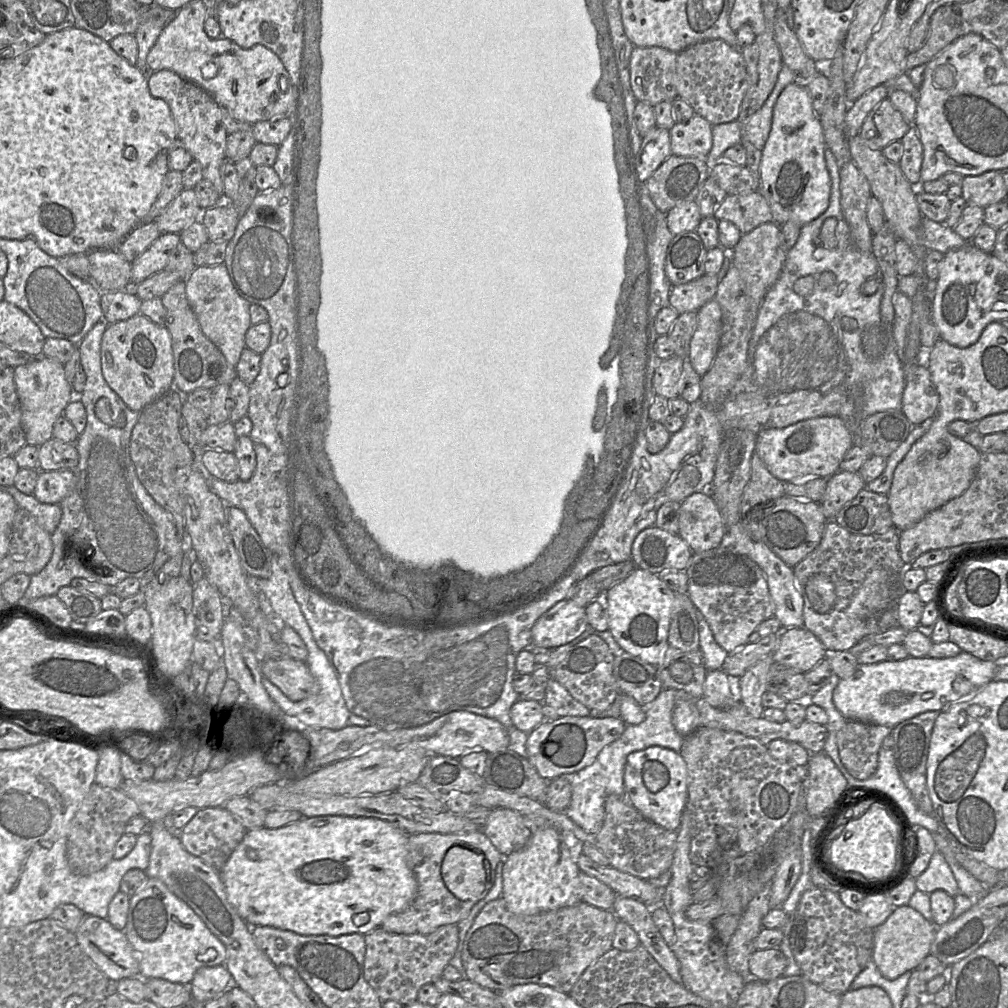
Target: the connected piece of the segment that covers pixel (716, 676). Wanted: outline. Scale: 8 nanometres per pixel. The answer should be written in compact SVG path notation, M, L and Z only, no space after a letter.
M722 669L707 671L705 681L703 684L703 698L710 705L717 707L717 708L730 708L733 705L741 704L741 702L739 702L739 680L735 681L733 678L740 678L740 677L730 677Z

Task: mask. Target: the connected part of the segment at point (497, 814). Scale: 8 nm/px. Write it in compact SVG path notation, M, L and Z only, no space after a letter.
M509 808L492 809L481 830L504 857L523 848L532 835L523 816Z

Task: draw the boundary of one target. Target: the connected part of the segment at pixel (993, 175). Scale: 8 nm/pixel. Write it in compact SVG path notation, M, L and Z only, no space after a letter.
M990 170L980 175L964 176L961 188L967 204L985 208L1002 201L1006 185L999 170Z

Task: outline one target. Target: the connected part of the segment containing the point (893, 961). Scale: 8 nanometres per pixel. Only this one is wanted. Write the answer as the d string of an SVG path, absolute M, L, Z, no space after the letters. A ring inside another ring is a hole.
M908 905L896 907L887 920L874 929L872 960L881 974L888 980L895 980L907 971L918 967L930 954L930 946L936 935L936 926L917 910Z

